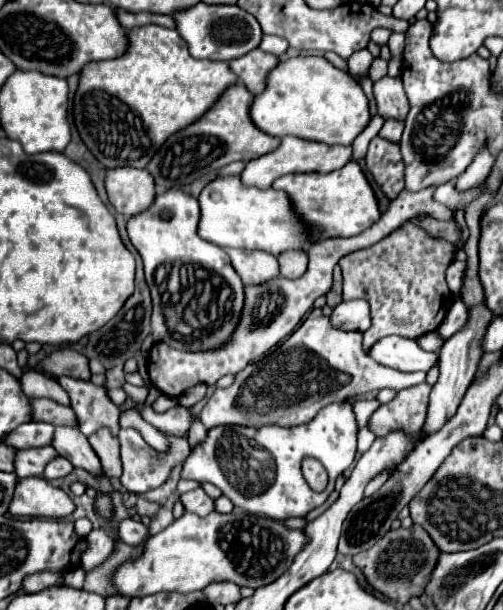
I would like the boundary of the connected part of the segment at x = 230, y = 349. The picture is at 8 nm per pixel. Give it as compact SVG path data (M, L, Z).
M404 189L390 203L388 211L382 213L380 221L374 223L370 229L362 231L360 235L348 237L348 239L334 237L334 239L322 241L322 245L314 245L314 249L310 249L310 253L308 253L308 257L310 257L308 271L300 279L290 281L290 279L278 277L278 281L270 281L270 285L246 287L246 305L242 311L242 321L234 333L234 341L230 341L230 345L226 349L218 349L218 353L178 353L178 349L170 349L168 345L162 345L162 343L152 345L150 357L148 357L148 377L150 377L152 385L158 387L164 395L178 399L180 395L184 395L190 387L194 387L198 383L214 385L220 377L234 375L234 373L242 371L248 363L260 361L274 345L278 345L282 339L286 339L298 327L304 313L308 309L312 309L312 303L320 295L328 293L328 289L332 287L332 269L340 257L344 257L346 253L358 251L362 247L370 247L370 245L378 243L382 237L386 237L386 233L390 233L390 229L396 229L404 221L414 217L414 213L422 213L422 209L430 209L430 217L452 221L459 229L456 215L450 209L442 209L442 205L430 205L430 193L434 193L434 189L422 189L418 193L410 193Z

